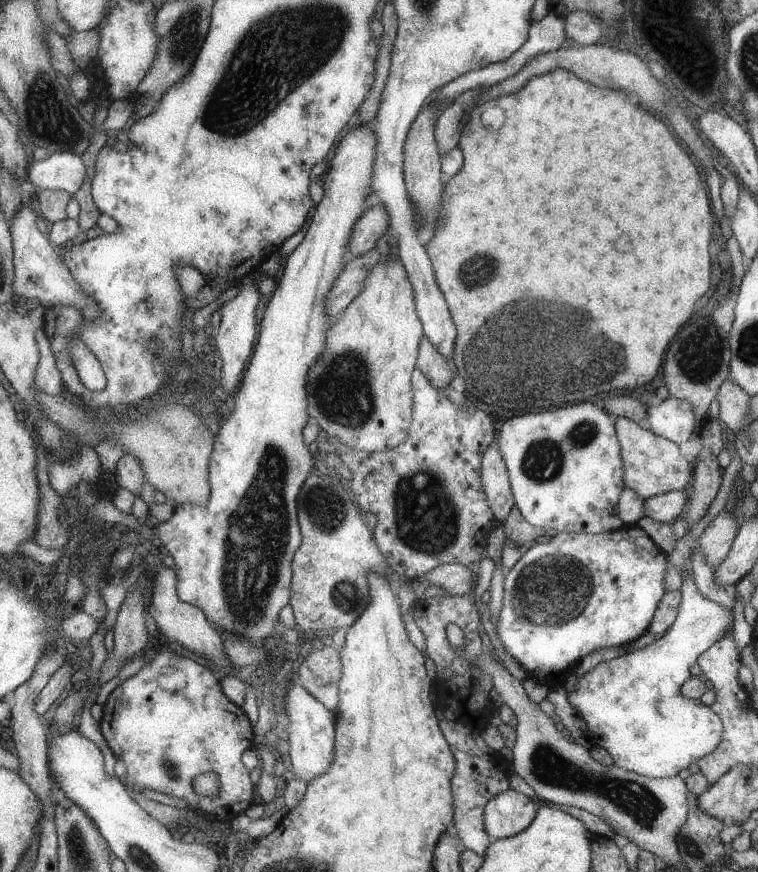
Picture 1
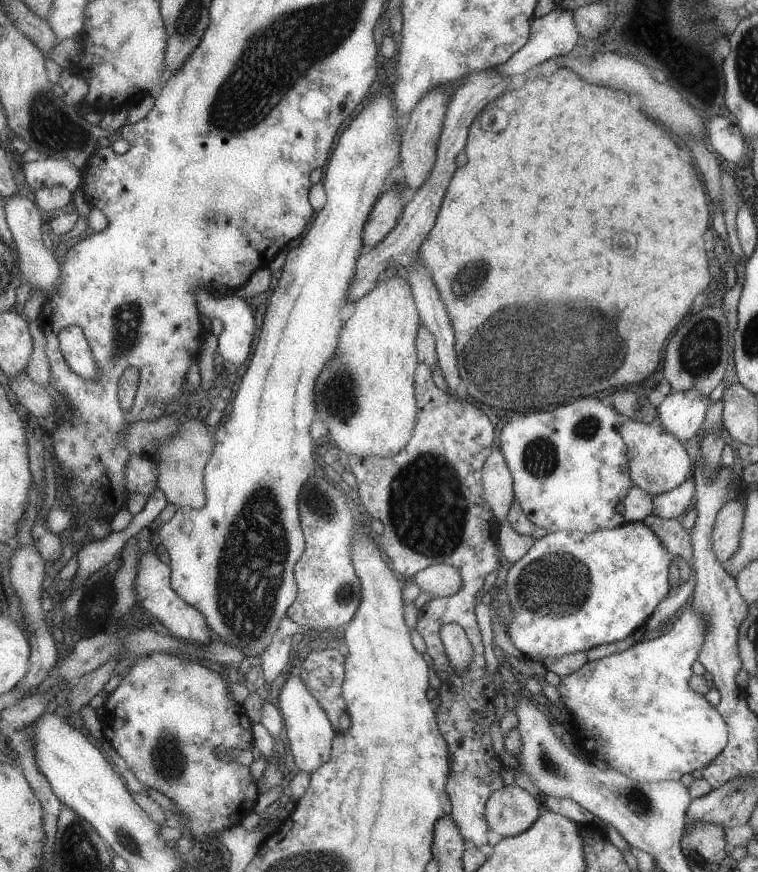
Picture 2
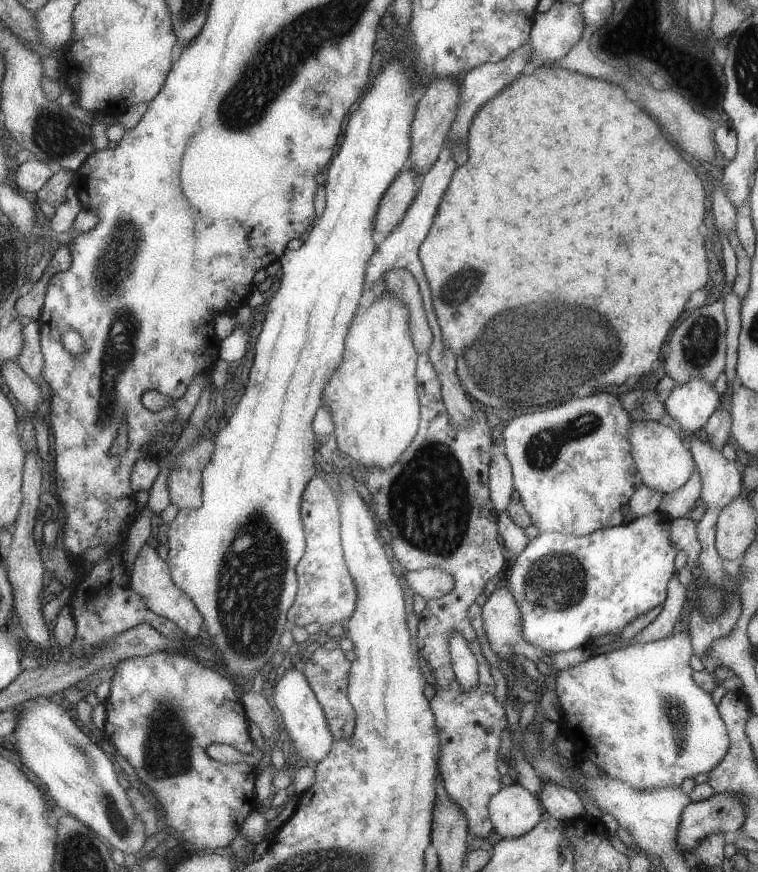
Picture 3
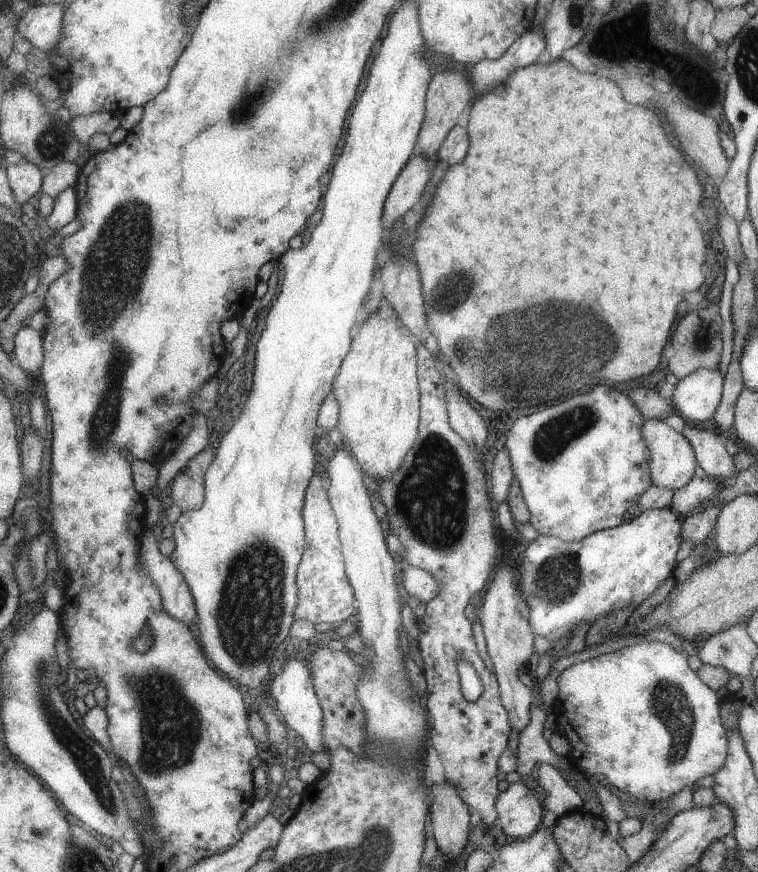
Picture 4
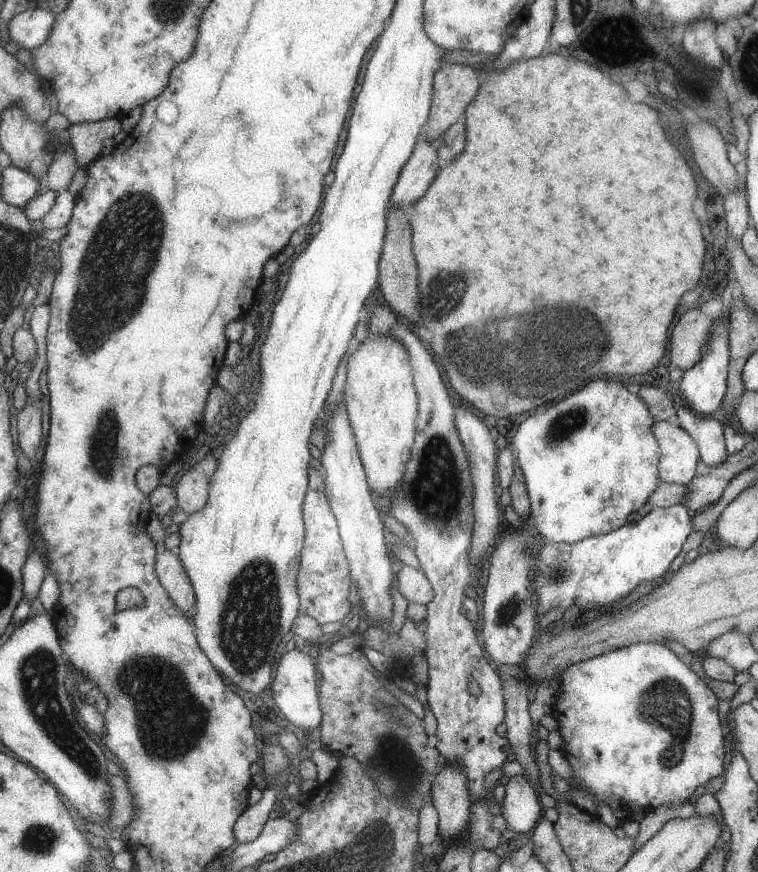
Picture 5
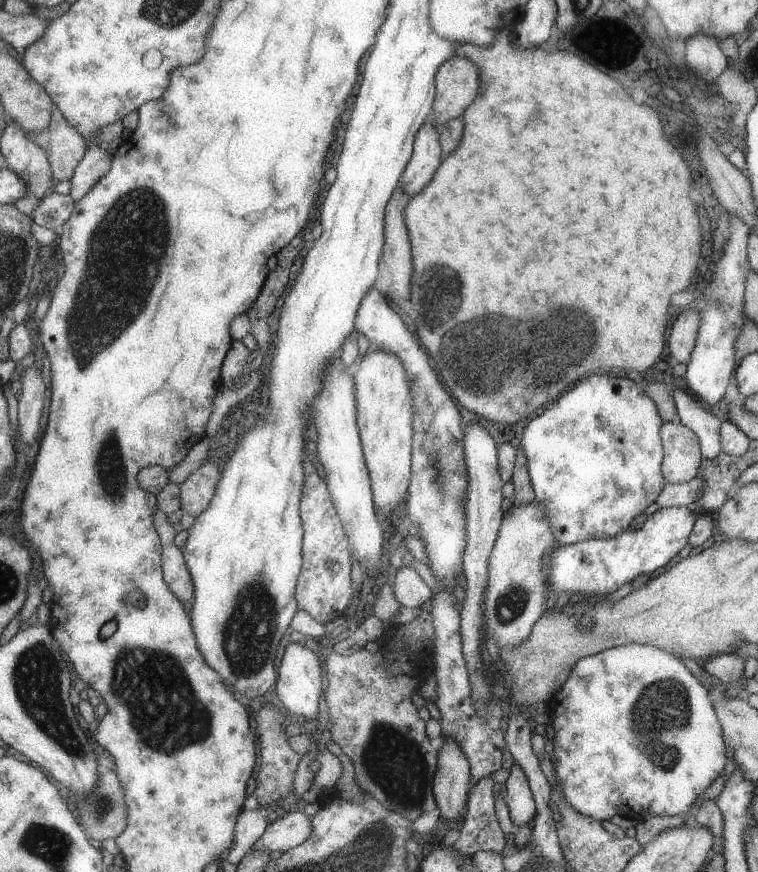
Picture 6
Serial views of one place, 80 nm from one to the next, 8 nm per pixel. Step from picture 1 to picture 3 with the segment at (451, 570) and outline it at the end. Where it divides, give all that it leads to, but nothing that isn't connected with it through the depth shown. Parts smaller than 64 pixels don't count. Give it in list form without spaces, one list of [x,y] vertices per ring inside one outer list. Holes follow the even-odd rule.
[[[436,568],[415,569],[406,574],[406,583],[413,594],[419,594],[425,601],[447,594],[454,585],[452,575]]]

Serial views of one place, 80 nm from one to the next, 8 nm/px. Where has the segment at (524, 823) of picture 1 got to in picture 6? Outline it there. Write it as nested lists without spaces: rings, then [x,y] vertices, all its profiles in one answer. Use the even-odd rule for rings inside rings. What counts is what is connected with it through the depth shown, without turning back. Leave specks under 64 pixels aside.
[[[515,762],[510,766],[502,791],[509,816],[515,826],[531,823],[537,814],[534,795],[530,791],[529,780],[524,770]]]

